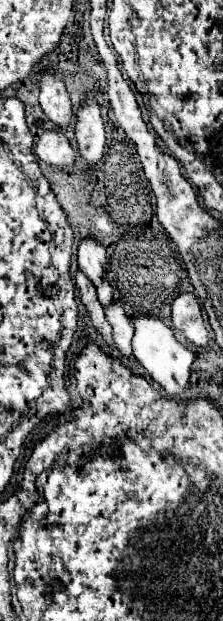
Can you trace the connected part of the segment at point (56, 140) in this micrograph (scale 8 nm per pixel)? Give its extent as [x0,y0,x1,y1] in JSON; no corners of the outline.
[35,130,75,170]

